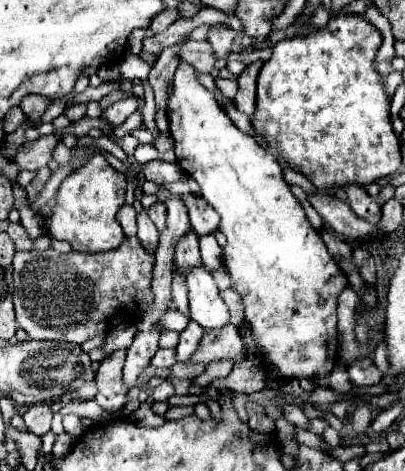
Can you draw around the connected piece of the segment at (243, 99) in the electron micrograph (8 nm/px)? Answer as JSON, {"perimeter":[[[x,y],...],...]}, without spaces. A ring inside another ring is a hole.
{"perimeter":[[[262,60],[252,62],[240,76],[238,76],[238,94],[234,98],[234,106],[238,112],[252,116],[256,110],[256,76],[262,68]]]}

